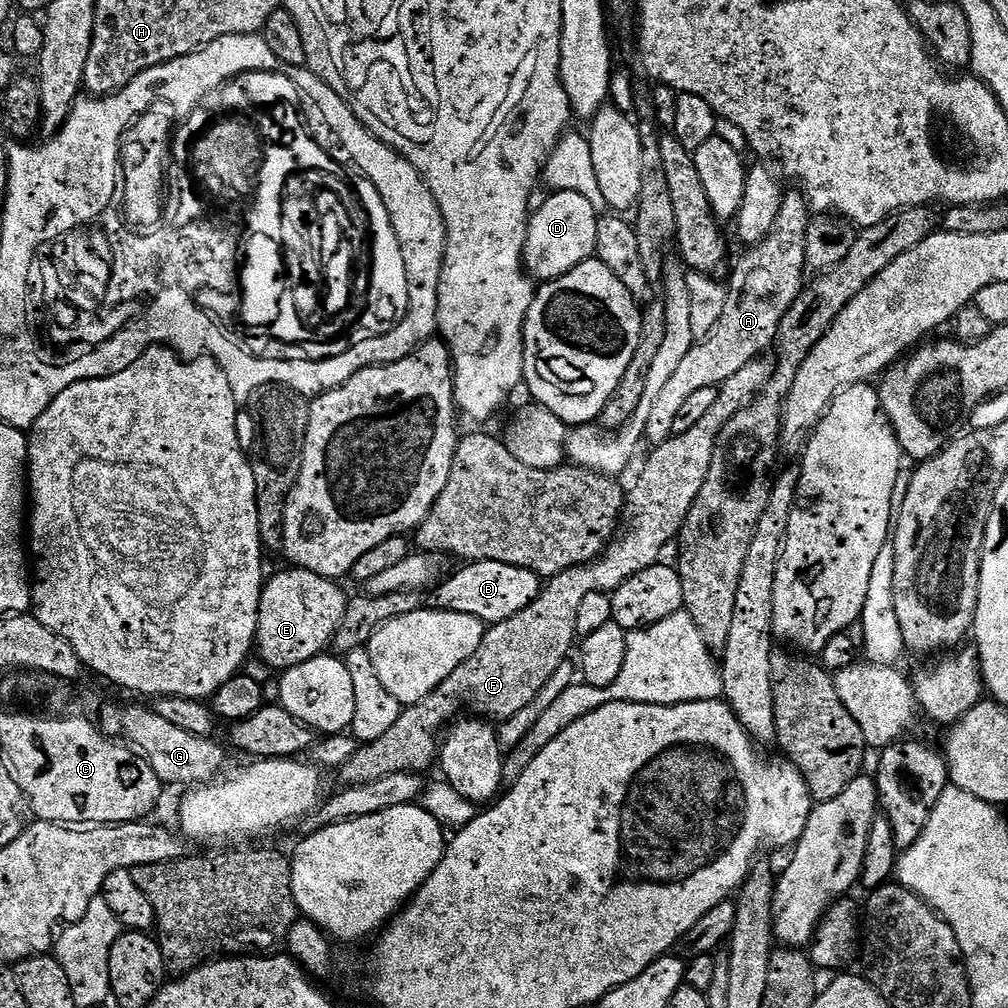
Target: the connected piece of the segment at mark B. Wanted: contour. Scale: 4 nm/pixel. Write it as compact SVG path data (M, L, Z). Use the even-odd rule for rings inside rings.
M474 560L463 566L465 568L458 569L452 577L449 575L439 581L435 607L447 612L474 614L488 626L518 614L518 610L526 610L526 606L538 598L542 587L541 577L522 566L493 560Z

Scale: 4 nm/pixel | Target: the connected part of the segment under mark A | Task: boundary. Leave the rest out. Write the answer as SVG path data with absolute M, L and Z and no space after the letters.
M791 191L783 193L778 218L774 218L770 232L766 234L764 240L751 245L745 251L748 253L737 262L732 277L726 280L728 297L726 306L722 310L722 318L718 318L718 322L714 322L714 326L710 326L708 333L697 339L690 352L686 354L686 358L682 358L682 362L678 362L674 374L663 377L661 384L664 385L654 392L652 405L646 409L648 417L644 427L644 440L647 443L650 442L649 445L661 444L674 435L674 418L678 418L678 409L682 406L682 402L686 402L686 398L690 394L694 394L695 391L702 388L716 388L725 380L729 380L742 366L746 366L750 361L764 354L767 348L769 351L773 347L786 310L790 310L790 306L798 298L798 294L806 283L806 236L810 209L808 201L804 199L803 192Z

